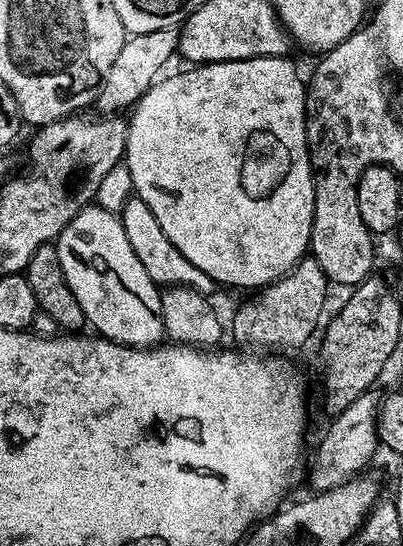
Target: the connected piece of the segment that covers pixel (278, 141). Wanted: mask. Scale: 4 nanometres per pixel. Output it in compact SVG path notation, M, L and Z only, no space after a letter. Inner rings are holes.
M280 56L205 62L192 65L187 68L191 70L183 70L180 74L168 73L139 97L133 107L135 115L127 122L125 164L135 185L134 193L141 200L145 200L145 204L149 204L149 212L157 216L161 232L165 232L165 236L173 240L177 252L181 252L181 256L185 256L189 264L201 268L201 272L208 274L220 287L240 286L243 290L254 291L256 288L269 286L278 278L284 278L305 257L311 244L315 211L315 171L311 168L307 147L307 87L304 75L303 78L299 75L298 68L289 59L290 57Z

